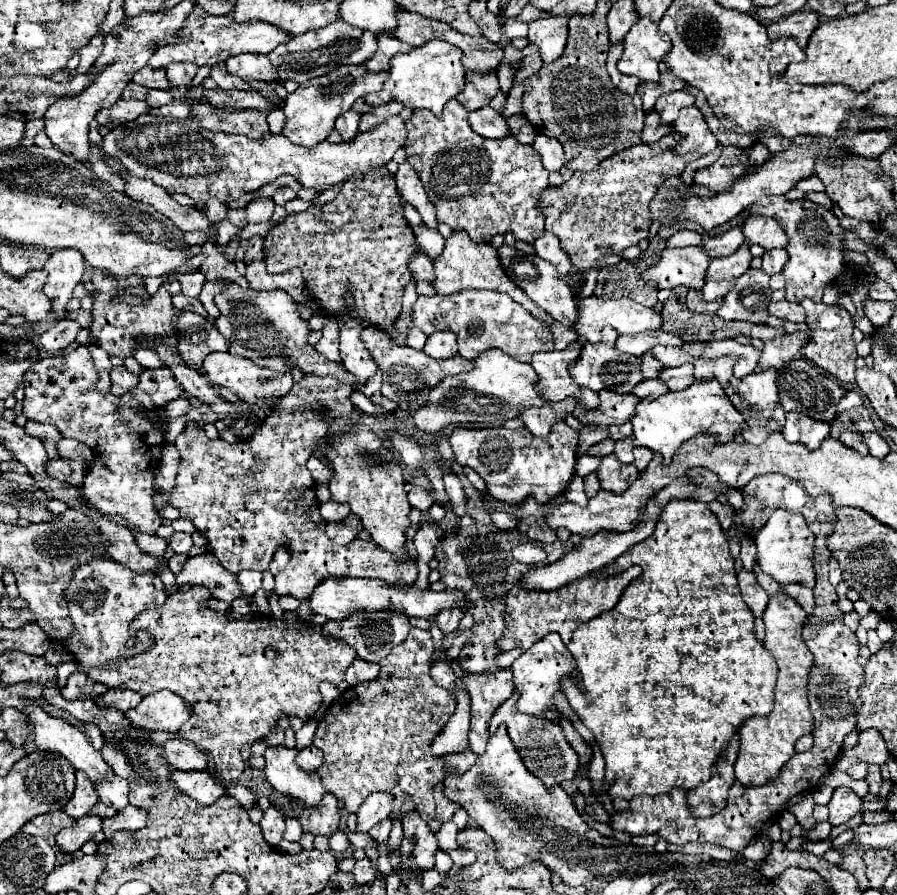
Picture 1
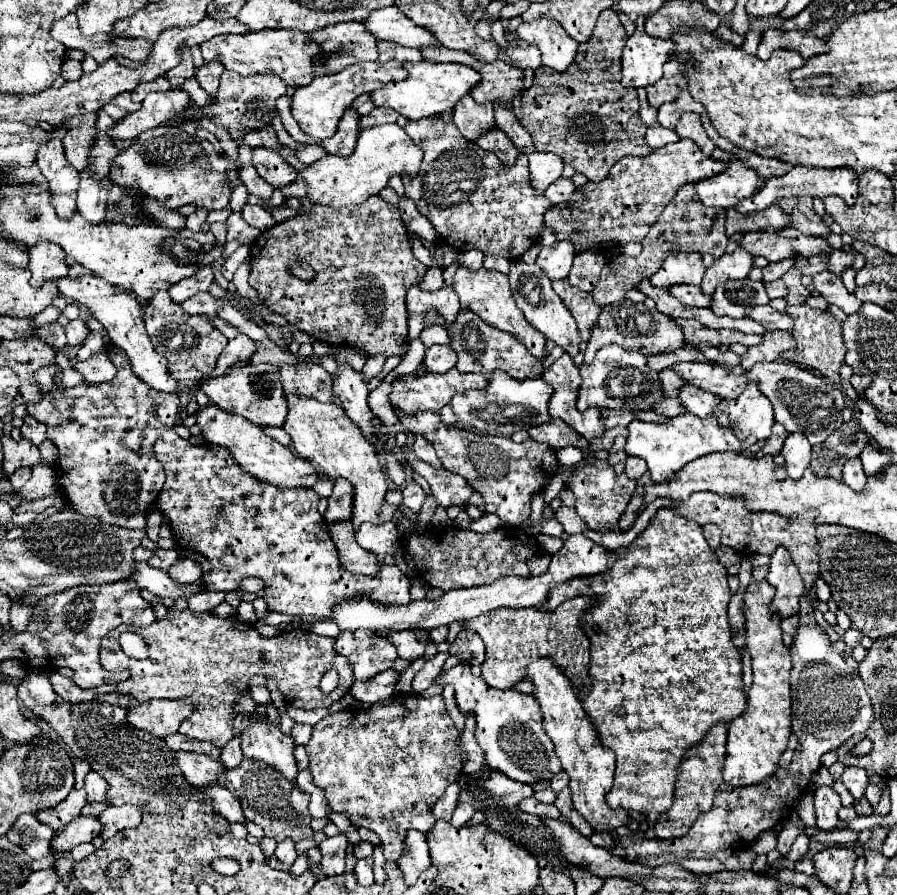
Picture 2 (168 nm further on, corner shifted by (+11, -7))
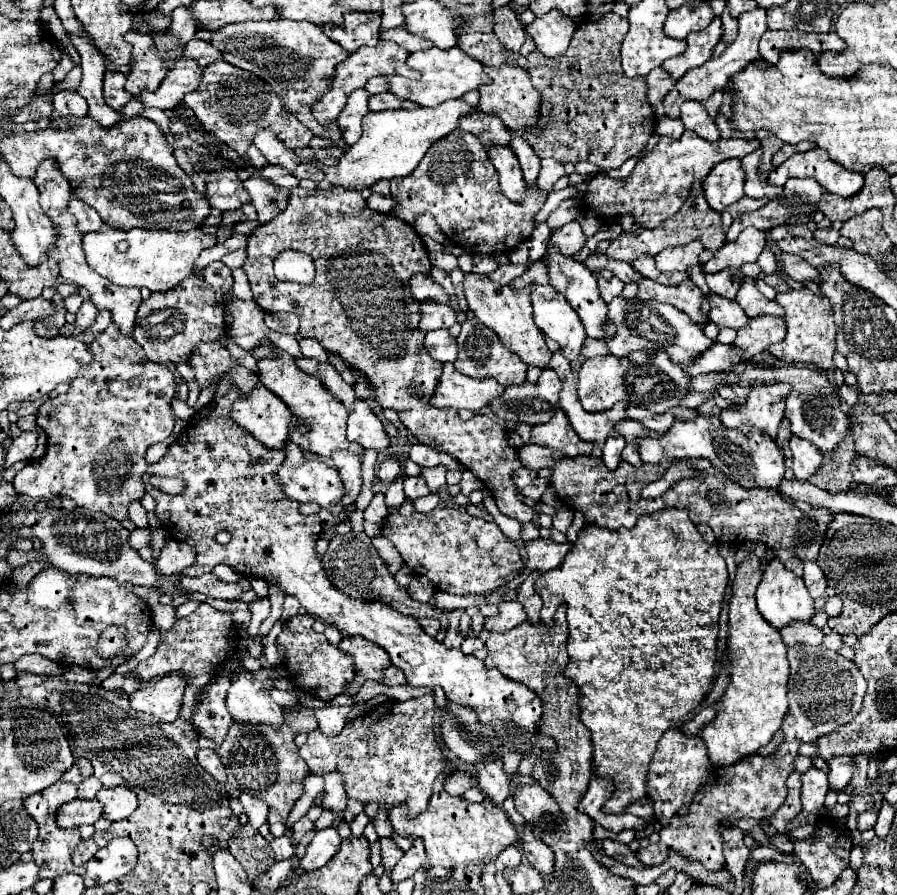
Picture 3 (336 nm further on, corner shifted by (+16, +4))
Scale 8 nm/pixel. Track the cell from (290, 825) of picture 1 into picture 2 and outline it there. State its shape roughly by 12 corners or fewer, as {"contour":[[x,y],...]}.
{"contour":[[293,840],[279,842],[275,856],[291,866],[297,858]]}

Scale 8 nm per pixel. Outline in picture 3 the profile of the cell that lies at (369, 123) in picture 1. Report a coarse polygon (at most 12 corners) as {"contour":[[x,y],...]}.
{"contour":[[392,93],[372,95],[370,111],[416,109],[412,101],[392,97]]}

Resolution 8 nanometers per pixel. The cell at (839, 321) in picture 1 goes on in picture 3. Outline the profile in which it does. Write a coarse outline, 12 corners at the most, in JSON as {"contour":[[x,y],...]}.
{"contour":[[810,289],[778,293],[786,337],[768,351],[832,369],[832,305]]}

